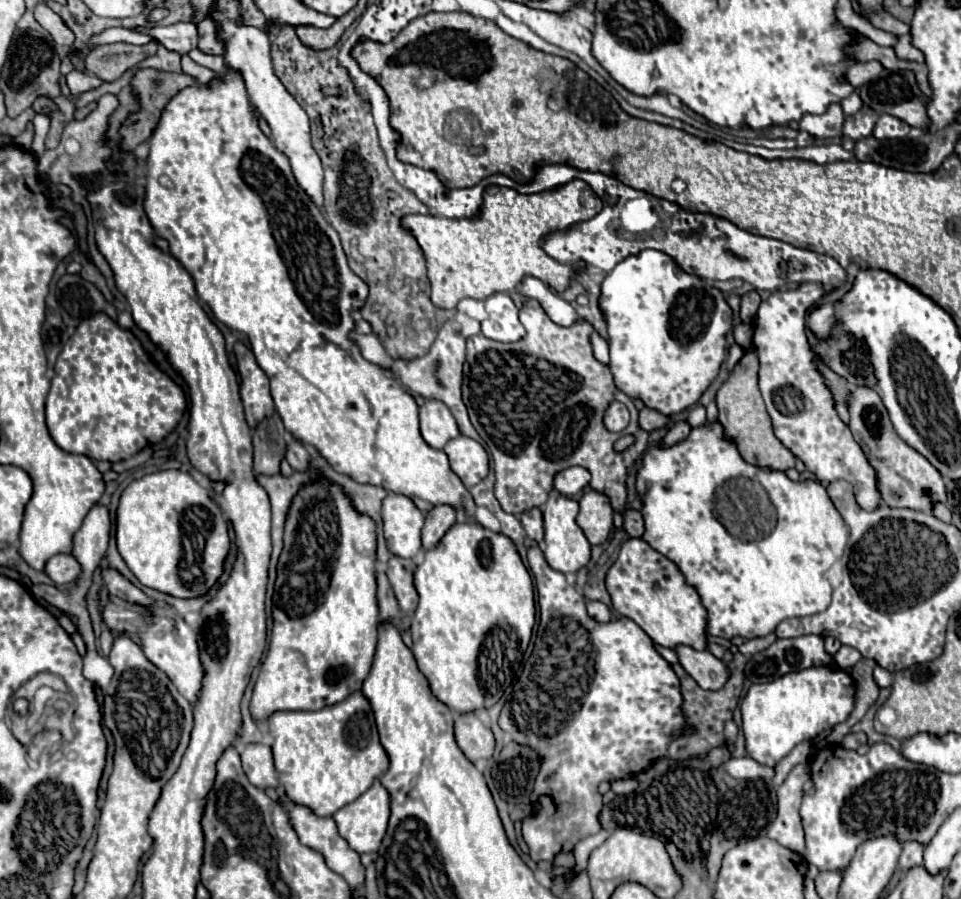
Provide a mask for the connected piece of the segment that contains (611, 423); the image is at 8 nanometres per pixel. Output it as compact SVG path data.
M611 402L605 414L605 426L611 428L625 428L629 424L629 410L621 402Z

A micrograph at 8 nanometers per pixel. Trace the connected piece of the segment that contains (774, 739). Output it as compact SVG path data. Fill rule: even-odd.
M811 666L809 670L789 672L767 684L753 684L741 702L747 752L759 764L773 766L773 762L785 758L799 742L845 722L853 706L855 682L845 670L835 666Z

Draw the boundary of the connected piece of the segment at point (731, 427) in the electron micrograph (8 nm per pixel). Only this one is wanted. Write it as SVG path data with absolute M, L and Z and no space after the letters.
M745 350L743 358L735 364L735 368L729 372L727 380L717 390L715 402L719 408L719 424L723 426L723 438L735 442L739 454L749 464L767 466L767 468L775 468L775 470L787 470L795 464L795 456L773 434L771 418L765 410L761 392L757 388L757 370L759 370L757 354L753 350Z

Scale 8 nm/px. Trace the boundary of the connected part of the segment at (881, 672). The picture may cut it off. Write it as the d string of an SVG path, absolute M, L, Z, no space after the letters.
M879 665L874 668L873 678L880 688L888 688L893 682L892 674Z

